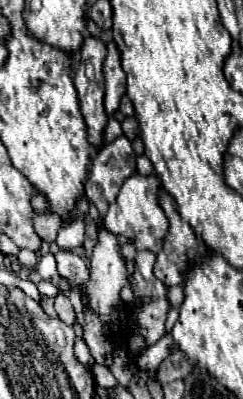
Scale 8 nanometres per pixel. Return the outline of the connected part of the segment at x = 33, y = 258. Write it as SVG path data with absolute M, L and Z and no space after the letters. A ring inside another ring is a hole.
M21 249L19 255L17 255L17 259L19 259L19 263L21 263L23 267L27 267L29 271L37 265L37 255L35 255L33 251L29 251L29 249Z

